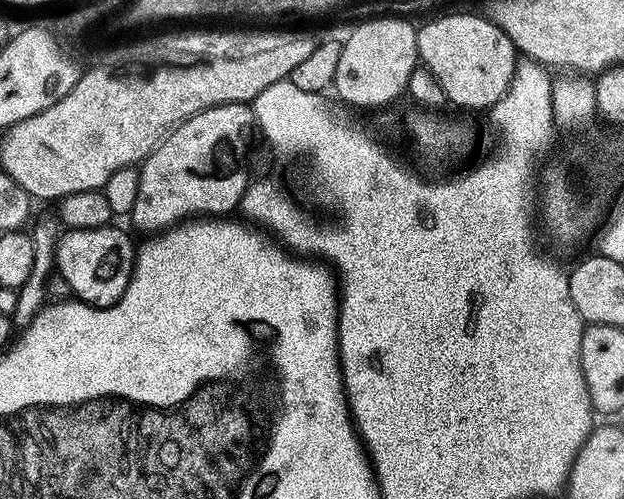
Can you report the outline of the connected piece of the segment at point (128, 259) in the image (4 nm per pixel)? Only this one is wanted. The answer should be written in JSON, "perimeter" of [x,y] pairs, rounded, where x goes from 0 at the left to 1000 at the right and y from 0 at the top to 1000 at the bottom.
{"perimeter":[[[183,449],[151,457],[107,459],[93,479],[93,493],[87,499],[87,531],[91,555],[106,563],[106,573],[114,581],[123,603],[136,605],[139,613],[162,617],[183,613],[199,593],[215,543],[218,515],[218,485],[213,485],[196,461],[188,461]]]}

